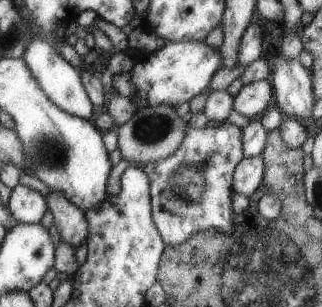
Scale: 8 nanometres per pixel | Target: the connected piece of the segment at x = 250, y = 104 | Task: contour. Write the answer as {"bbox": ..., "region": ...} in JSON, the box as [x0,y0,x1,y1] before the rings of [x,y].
{"bbox":[234,79,274,119],"region":[[[270,79],[244,84],[240,93],[235,96],[234,110],[250,119],[260,118],[267,111],[272,95],[274,89]]]}

